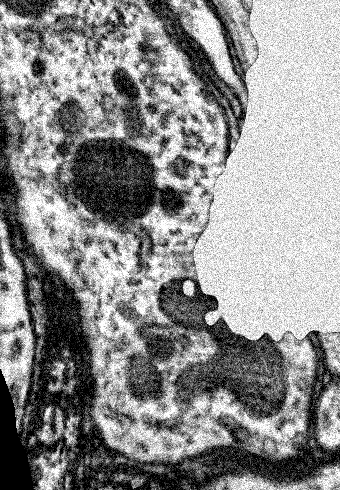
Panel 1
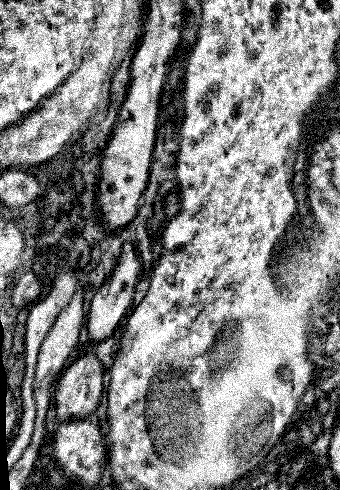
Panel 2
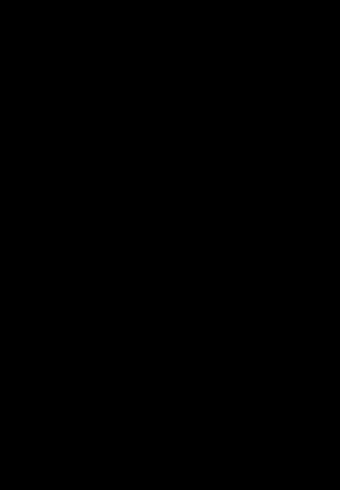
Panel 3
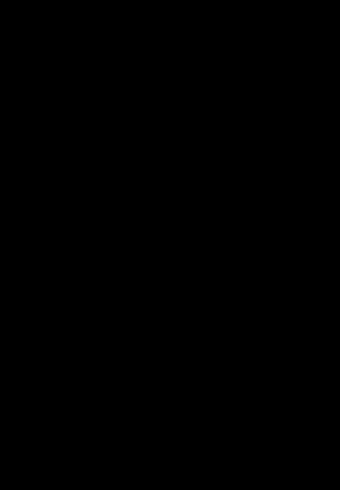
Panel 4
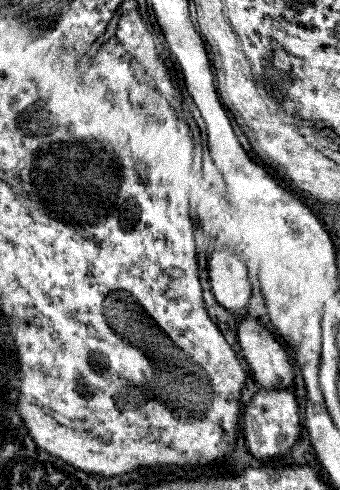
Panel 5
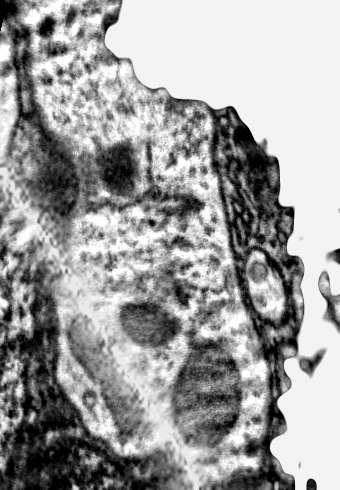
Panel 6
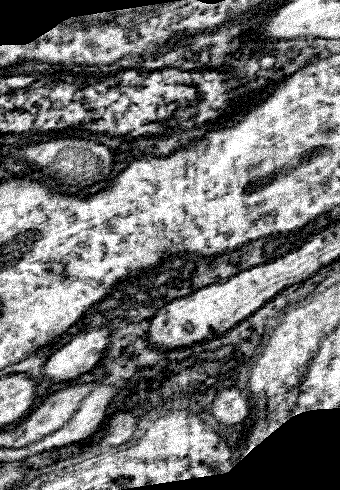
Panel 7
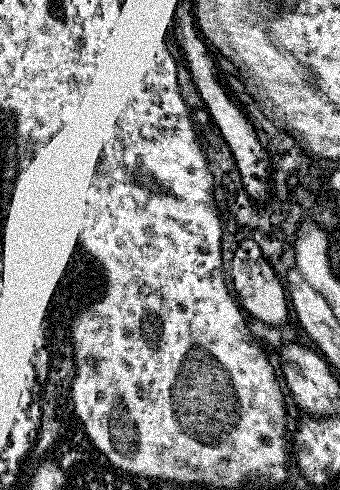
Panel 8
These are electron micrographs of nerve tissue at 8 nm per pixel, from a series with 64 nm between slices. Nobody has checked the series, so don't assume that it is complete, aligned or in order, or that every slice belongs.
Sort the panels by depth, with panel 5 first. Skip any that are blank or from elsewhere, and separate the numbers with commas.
5, 1, 6, 8, 2, 7

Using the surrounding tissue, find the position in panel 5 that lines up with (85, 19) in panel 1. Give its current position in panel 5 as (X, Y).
(74, 36)

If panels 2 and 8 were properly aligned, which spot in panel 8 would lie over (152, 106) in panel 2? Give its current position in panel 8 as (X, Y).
(209, 105)

